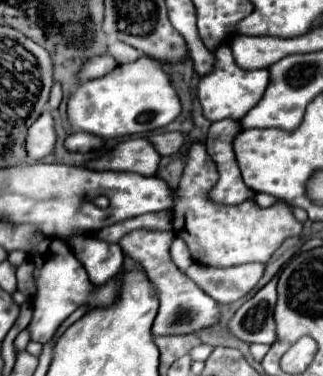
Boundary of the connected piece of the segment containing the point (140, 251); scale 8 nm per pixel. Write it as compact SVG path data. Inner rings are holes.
M138 228L128 232L122 240L120 246L124 252L128 252L136 262L142 264L146 270L150 282L158 290L158 300L160 300L160 310L154 320L152 332L154 336L180 336L180 334L192 334L210 326L216 326L220 320L220 304L212 300L208 294L204 294L184 272L176 268L176 264L170 258L170 244L174 240L174 232L160 232L160 230L146 230Z

